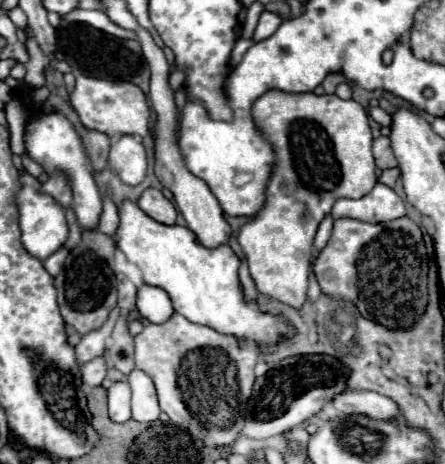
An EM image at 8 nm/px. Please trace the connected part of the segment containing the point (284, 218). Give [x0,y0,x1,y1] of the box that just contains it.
[238,90,376,308]

